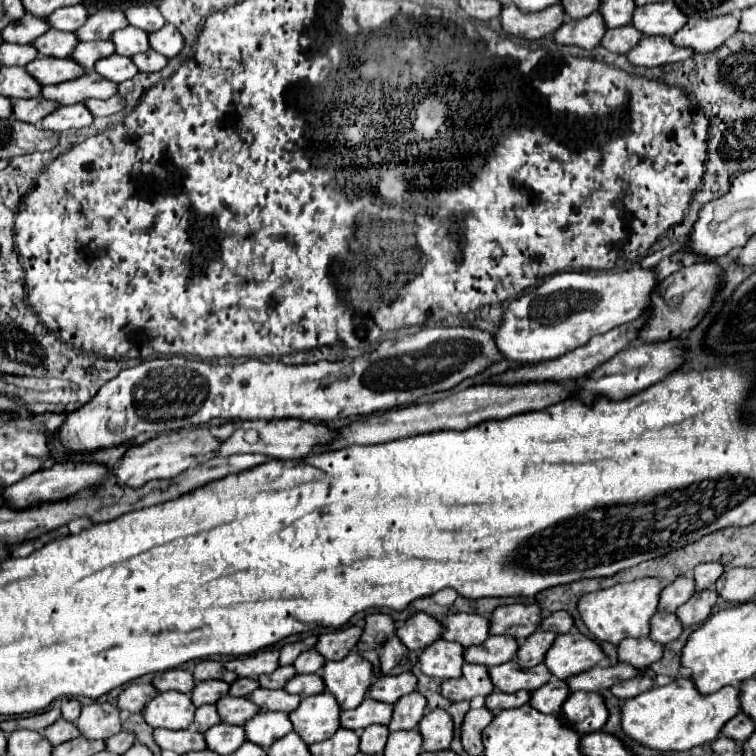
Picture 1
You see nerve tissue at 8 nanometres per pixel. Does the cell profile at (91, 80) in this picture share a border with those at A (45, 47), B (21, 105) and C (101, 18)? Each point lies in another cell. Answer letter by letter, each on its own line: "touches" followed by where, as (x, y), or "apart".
A: apart
B: touches (51, 100)
C: apart

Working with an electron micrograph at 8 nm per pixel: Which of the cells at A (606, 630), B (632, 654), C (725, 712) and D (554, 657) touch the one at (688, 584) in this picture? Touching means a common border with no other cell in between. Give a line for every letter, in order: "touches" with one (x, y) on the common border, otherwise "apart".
A: touches (659, 597)
B: apart
C: apart
D: apart

